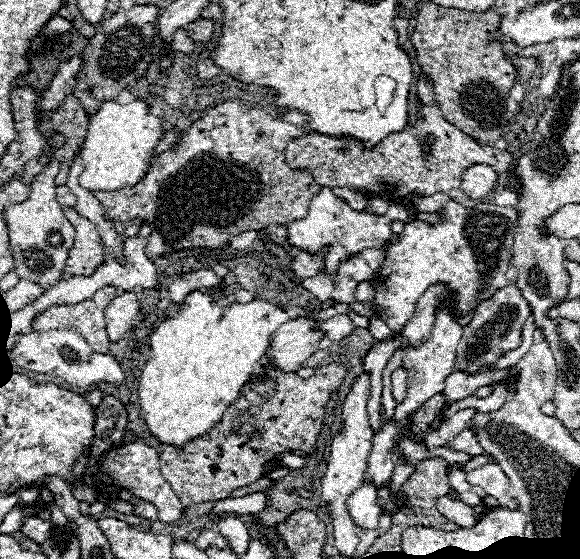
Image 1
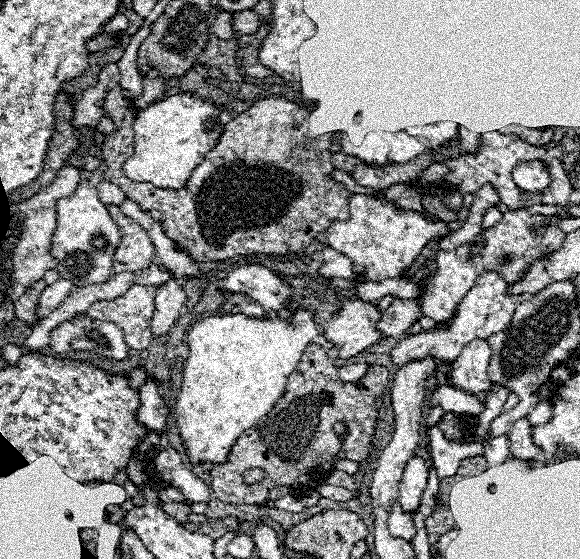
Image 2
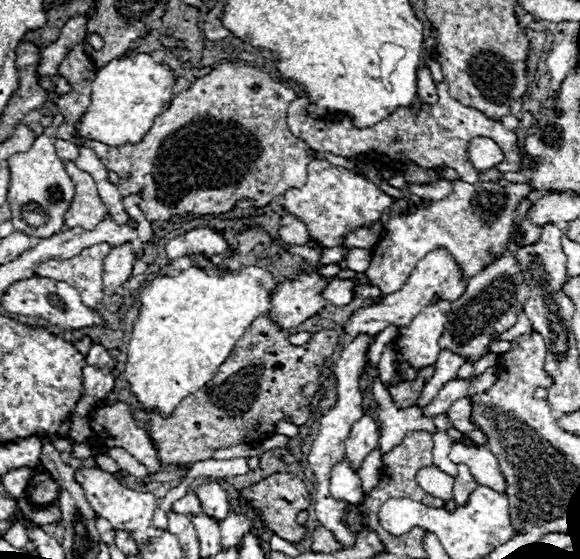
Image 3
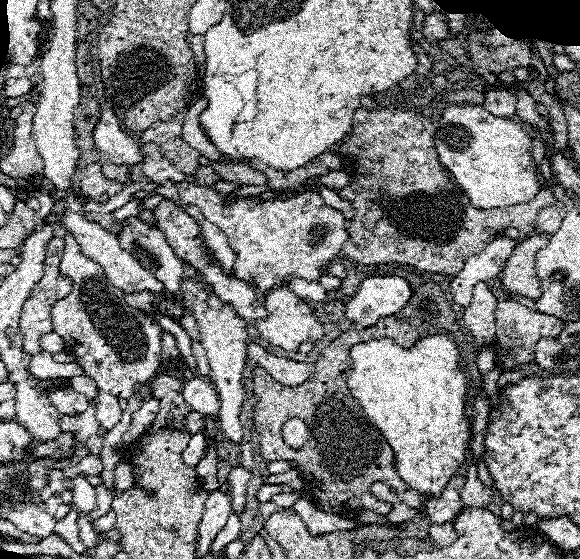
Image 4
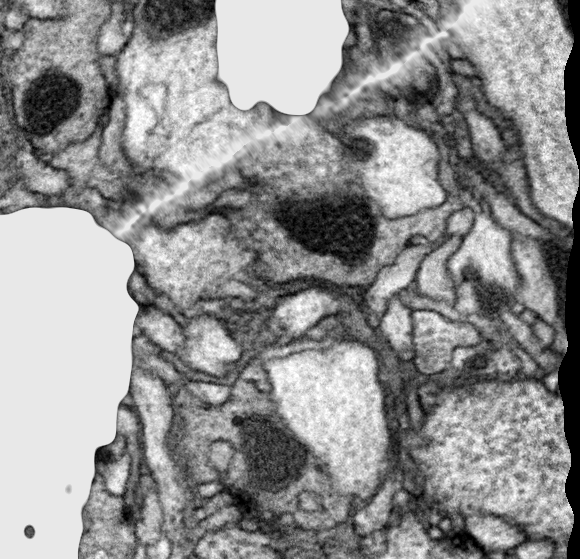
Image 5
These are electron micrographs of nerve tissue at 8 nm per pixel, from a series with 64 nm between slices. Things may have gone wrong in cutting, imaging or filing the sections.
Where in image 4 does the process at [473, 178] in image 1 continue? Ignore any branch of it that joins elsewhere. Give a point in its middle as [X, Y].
[121, 150]

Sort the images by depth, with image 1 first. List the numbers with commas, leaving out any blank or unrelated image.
1, 3, 2, 5, 4

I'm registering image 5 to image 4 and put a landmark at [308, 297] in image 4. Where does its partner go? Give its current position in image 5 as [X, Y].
[222, 320]

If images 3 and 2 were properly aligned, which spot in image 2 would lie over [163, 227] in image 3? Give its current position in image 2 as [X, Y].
[209, 264]

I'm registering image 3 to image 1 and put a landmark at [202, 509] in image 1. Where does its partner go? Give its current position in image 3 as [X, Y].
[184, 466]

